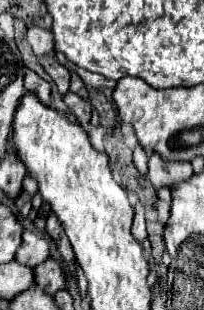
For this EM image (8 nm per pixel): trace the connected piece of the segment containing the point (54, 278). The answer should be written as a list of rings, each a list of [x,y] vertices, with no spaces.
[[[47,258],[43,264],[37,264],[33,270],[35,270],[35,286],[43,288],[43,292],[55,294],[57,290],[65,288],[63,270],[55,260]]]

